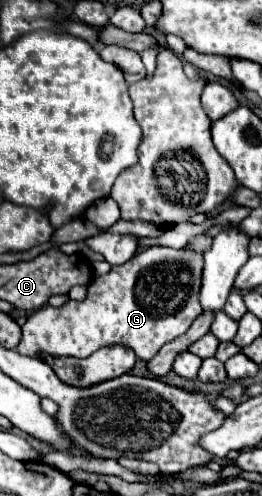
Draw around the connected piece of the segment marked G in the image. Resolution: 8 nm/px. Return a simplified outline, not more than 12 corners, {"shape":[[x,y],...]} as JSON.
{"shape":[[145,248],[85,300],[35,310],[17,352],[151,360],[201,314],[203,256]]}

